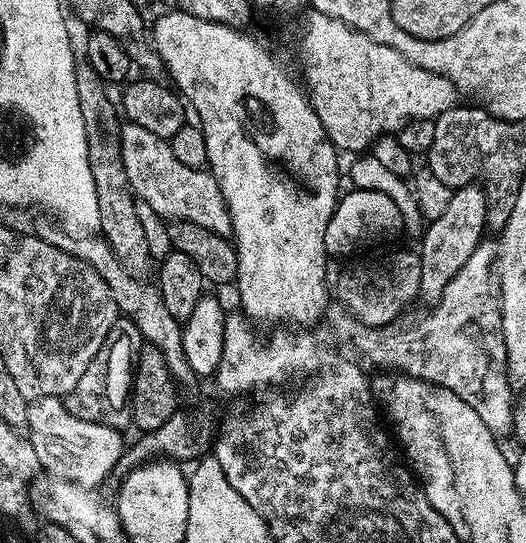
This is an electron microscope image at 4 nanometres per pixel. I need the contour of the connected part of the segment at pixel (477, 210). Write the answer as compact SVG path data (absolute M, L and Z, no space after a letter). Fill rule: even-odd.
M478 183L467 184L463 188L456 188L449 198L449 207L441 214L441 218L430 221L421 233L423 245L417 248L421 258L421 286L419 296L434 302L441 298L445 286L465 266L469 254L477 250L480 240L484 239L488 231L487 226L487 194Z

